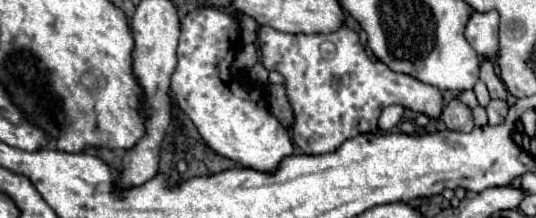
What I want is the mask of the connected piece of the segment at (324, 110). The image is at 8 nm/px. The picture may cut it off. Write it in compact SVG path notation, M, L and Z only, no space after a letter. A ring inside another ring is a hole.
M262 26L258 30L262 64L284 76L286 96L294 110L292 142L304 154L326 154L336 150L354 134L374 132L380 112L390 104L438 118L442 112L442 94L408 74L392 72L384 62L370 60L358 34L340 26L330 34L284 34Z

